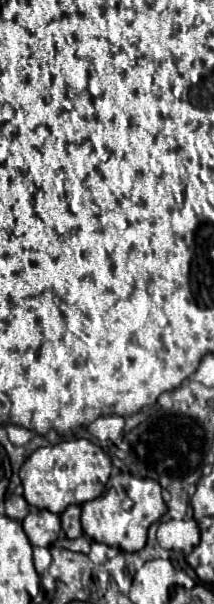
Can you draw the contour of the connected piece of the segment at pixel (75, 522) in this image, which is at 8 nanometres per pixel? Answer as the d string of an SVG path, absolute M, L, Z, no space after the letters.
M73 505L73 507L67 507L63 513L61 513L61 523L63 523L63 531L69 539L77 539L83 535L83 529L81 529L81 505Z

